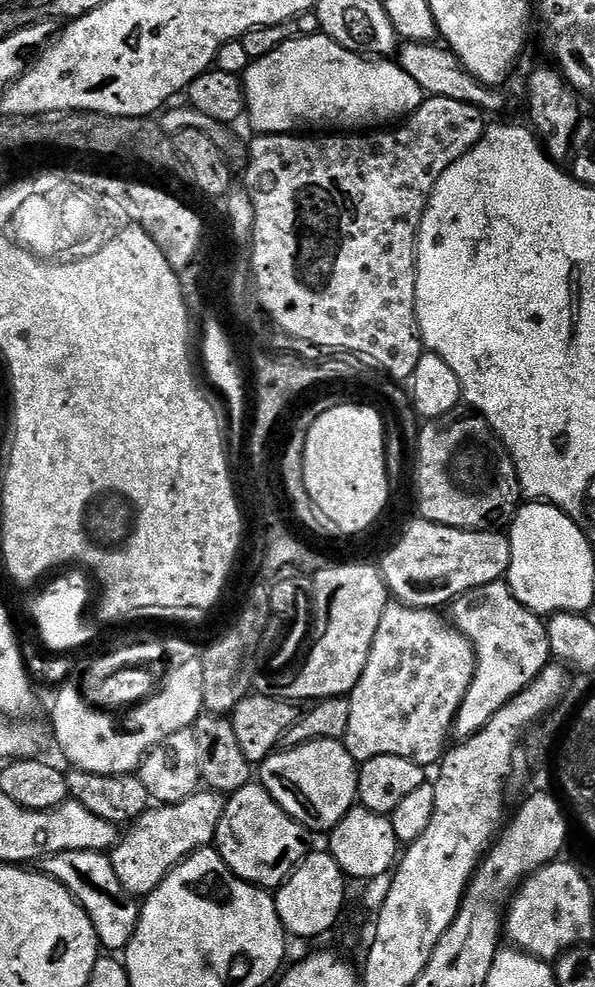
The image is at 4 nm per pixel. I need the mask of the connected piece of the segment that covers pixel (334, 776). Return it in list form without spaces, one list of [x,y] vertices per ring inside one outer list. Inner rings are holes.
[[[315,740],[309,744],[303,744],[297,748],[287,750],[277,750],[259,765],[258,780],[263,784],[264,789],[303,827],[307,828],[309,833],[324,832],[331,833],[332,828],[357,803],[356,795],[356,773],[358,771],[358,761],[344,749],[340,740]]]

